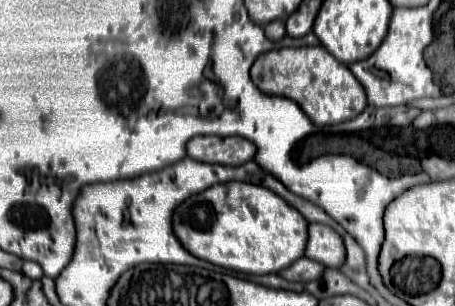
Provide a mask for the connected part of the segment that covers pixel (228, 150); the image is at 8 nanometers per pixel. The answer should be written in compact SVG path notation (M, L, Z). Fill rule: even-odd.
M195 136L193 142L187 144L187 156L223 166L241 166L253 160L255 152L255 144L241 136Z

